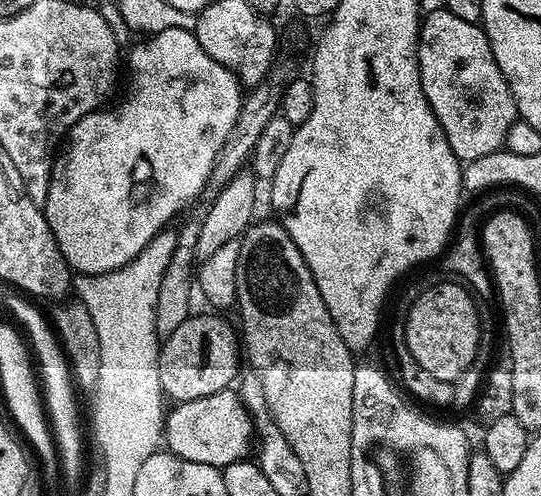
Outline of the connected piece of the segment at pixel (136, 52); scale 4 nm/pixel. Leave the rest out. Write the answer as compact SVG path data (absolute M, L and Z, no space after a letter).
M163 30L162 32L154 32L148 38L142 39L145 40L142 44L137 44L129 52L129 97L118 106L117 112L105 112L106 110L98 110L87 114L83 118L79 118L79 122L75 122L73 127L69 129L67 133L67 139L64 141L63 147L60 149L59 155L53 161L53 177L49 183L49 189L47 190L47 198L43 205L43 211L45 214L45 221L49 223L49 229L53 237L57 239L57 245L59 250L63 254L66 264L69 265L70 269L74 273L80 274L82 276L102 276L105 272L114 272L116 268L122 268L127 266L133 261L136 256L139 255L141 251L147 246L147 242L151 242L159 235L162 235L165 223L180 210L181 204L185 204L188 200L193 200L198 195L199 197L204 193L205 184L209 180L209 176L213 172L213 164L219 158L219 154L223 150L223 146L227 142L227 134L231 134L231 130L235 126L235 122L239 118L241 113L241 106L243 103L243 85L240 80L238 80L237 75L232 72L227 66L223 66L219 62L215 62L215 58L211 58L211 54L207 54L207 50L203 50L203 46L199 46L196 35L193 32L188 32L187 30Z

